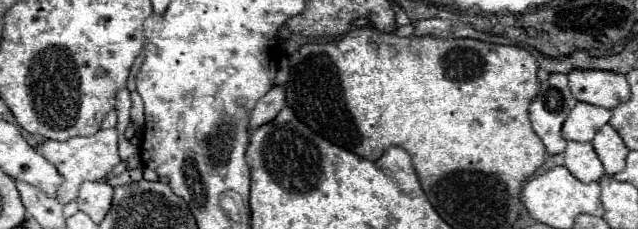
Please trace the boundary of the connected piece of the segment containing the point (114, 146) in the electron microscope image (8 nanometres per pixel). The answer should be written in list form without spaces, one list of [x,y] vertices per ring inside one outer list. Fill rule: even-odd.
[[[100,129],[92,137],[72,137],[68,141],[46,141],[38,147],[38,153],[42,153],[50,163],[56,165],[60,175],[64,177],[64,183],[58,189],[58,201],[68,203],[74,201],[78,195],[78,189],[84,181],[98,181],[106,177],[122,159],[118,155],[118,133],[116,129]]]

